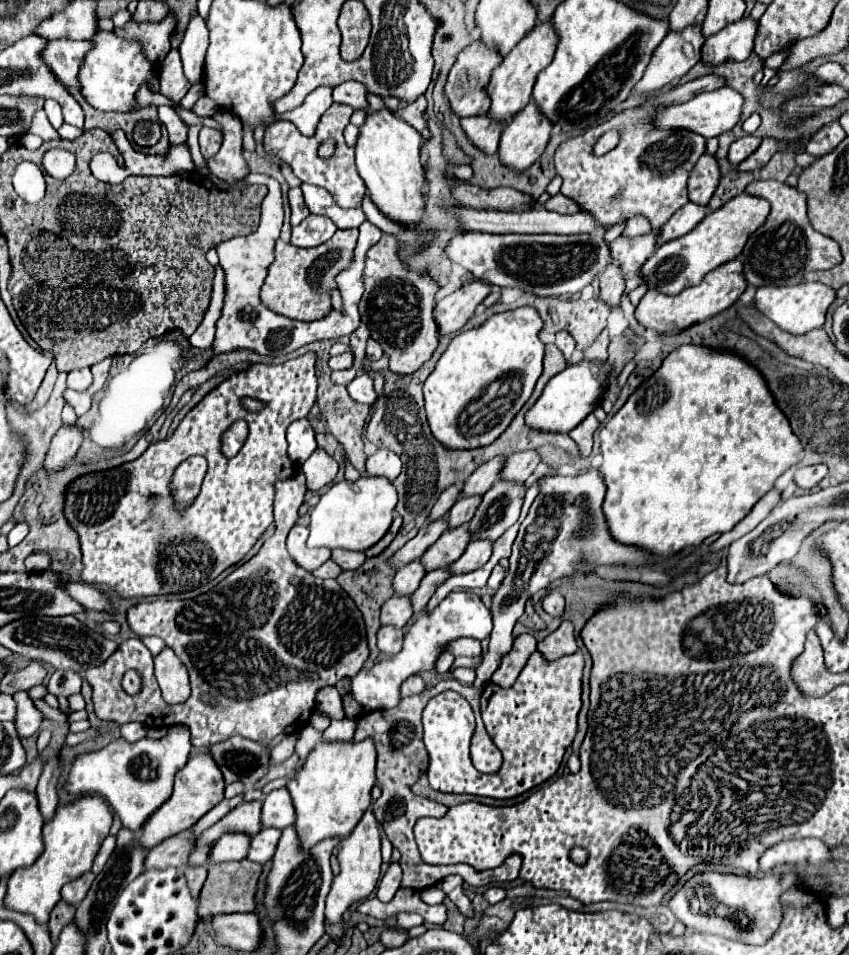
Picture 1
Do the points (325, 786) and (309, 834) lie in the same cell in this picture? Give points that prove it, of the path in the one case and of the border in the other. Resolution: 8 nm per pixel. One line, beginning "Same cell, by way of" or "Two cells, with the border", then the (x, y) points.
Same cell, by way of (310, 834)

